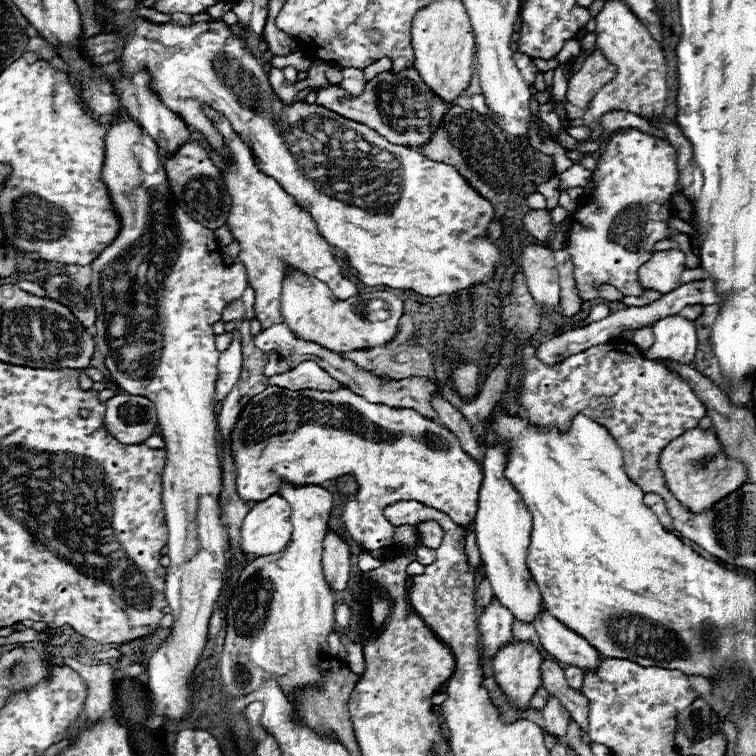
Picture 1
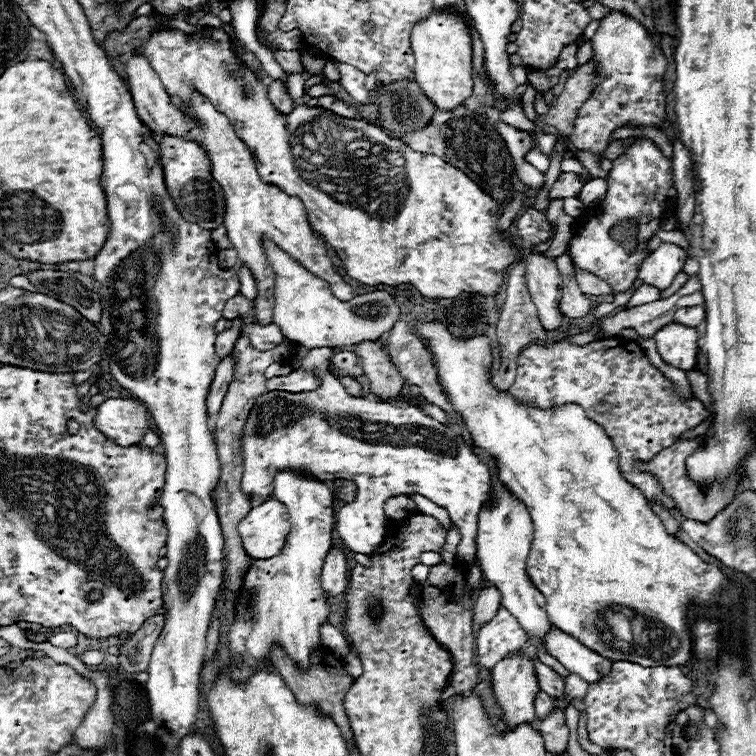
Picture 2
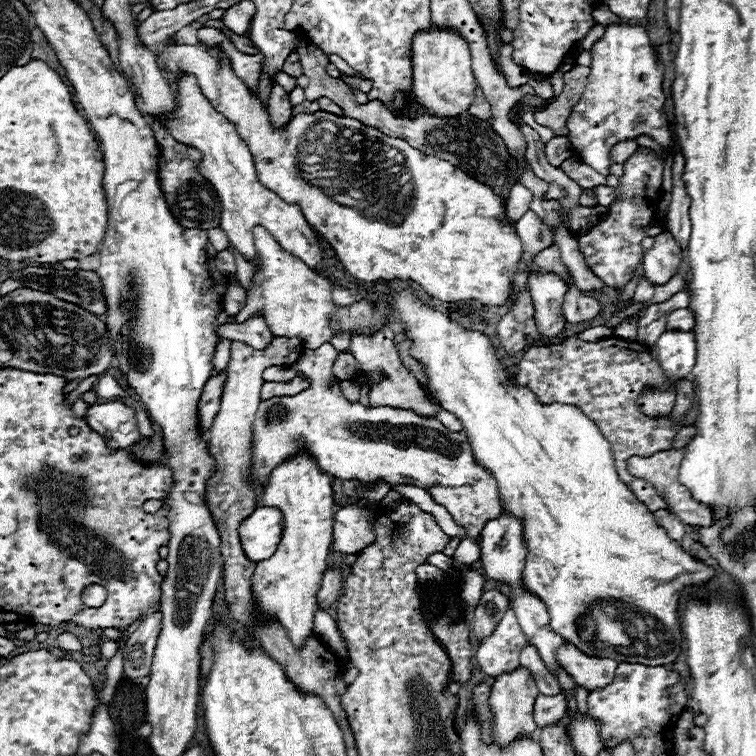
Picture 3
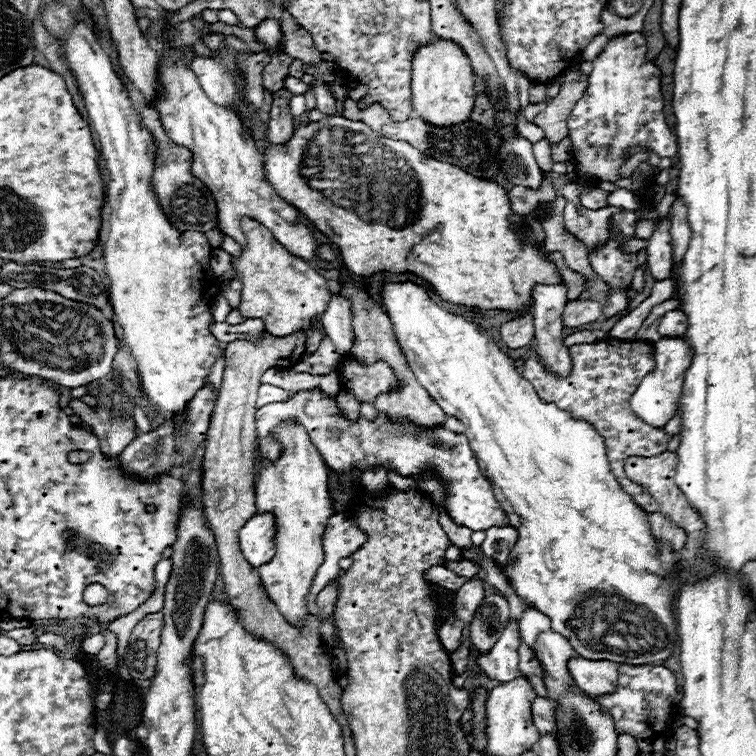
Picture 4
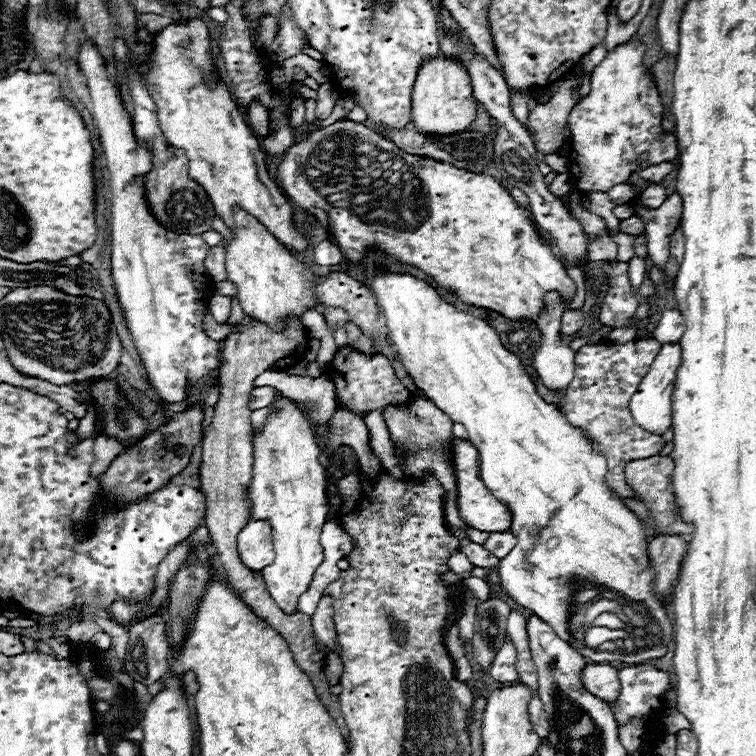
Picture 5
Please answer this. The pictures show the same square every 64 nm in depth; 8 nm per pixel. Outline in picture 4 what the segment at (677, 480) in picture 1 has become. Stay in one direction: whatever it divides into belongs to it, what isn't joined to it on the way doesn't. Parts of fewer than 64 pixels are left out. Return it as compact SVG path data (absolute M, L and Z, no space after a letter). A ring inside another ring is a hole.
M662 452L658 456L650 456L650 458L642 458L642 456L632 456L626 460L626 476L644 486L648 490L648 494L654 498L654 502L658 504L658 512L664 514L668 520L672 520L678 528L684 528L686 534L694 532L694 530L702 530L704 522L702 518L688 506L684 494L676 488L674 484L674 470L678 464L678 456L674 452Z

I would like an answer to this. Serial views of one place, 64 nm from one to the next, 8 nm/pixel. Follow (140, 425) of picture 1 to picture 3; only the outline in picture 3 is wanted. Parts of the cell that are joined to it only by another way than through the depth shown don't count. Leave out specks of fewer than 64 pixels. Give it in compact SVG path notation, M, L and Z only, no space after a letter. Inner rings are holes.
M122 402L94 404L84 418L88 426L106 440L110 450L122 450L140 440L134 410Z

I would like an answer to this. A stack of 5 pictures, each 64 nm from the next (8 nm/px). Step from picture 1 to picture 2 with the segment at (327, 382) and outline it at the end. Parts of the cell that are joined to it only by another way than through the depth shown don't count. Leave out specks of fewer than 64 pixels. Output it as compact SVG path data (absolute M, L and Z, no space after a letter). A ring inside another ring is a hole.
M294 370L288 376L276 376L266 380L266 392L282 390L282 392L308 392L318 386L318 380L306 370Z

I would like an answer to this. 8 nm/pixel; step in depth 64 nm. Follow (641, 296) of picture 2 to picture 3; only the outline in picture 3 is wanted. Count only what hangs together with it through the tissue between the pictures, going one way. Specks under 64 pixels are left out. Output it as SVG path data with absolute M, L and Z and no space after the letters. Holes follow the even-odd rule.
M640 276L636 292L634 292L634 302L646 302L652 298L652 294L654 294L654 286L644 276Z

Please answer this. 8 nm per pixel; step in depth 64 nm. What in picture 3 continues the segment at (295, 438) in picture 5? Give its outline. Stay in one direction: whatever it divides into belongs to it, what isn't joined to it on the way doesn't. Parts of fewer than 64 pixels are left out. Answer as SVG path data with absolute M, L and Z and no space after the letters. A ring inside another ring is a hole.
M300 452L294 458L288 458L282 464L278 464L270 472L268 484L262 490L260 504L276 506L282 512L284 532L282 532L282 540L278 544L276 554L272 558L256 564L256 570L252 576L252 592L254 592L254 598L260 602L262 610L266 614L274 614L280 620L280 624L284 624L284 628L288 628L288 636L290 636L292 644L300 646L312 634L312 628L314 628L314 612L320 608L316 602L316 596L318 596L322 572L328 564L328 554L330 554L328 550L330 550L330 542L332 542L332 516L334 516L330 476L318 468L314 458Z

